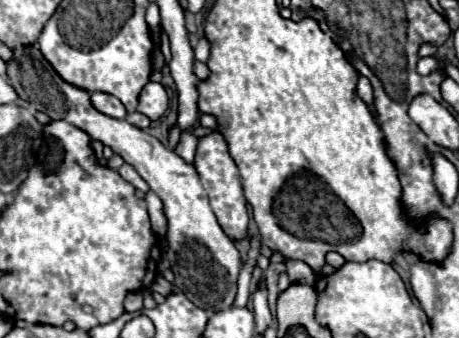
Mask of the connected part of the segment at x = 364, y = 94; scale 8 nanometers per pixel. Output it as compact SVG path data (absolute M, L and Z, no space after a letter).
M363 75L359 77L359 83L357 83L357 95L359 95L367 105L373 103L373 89L371 89L371 83L369 83L369 79L365 79Z

